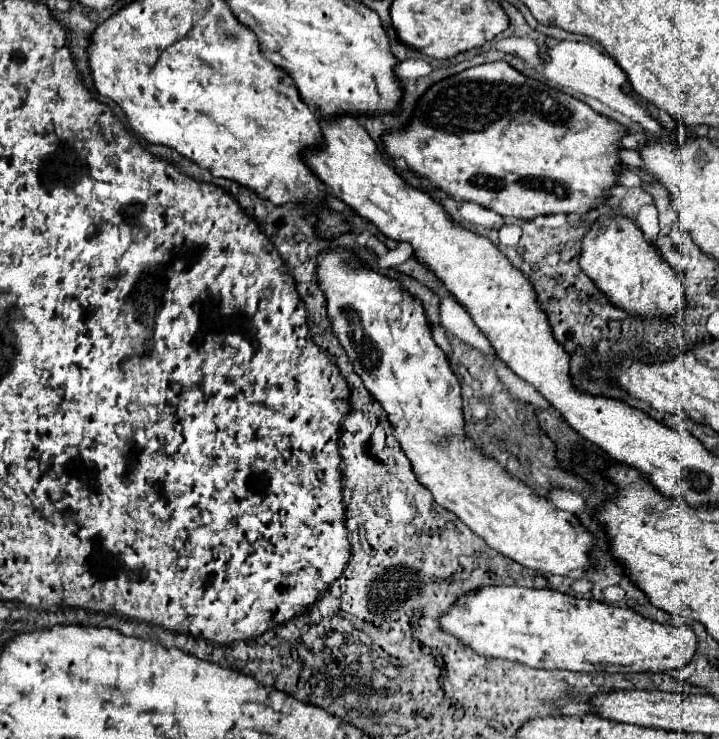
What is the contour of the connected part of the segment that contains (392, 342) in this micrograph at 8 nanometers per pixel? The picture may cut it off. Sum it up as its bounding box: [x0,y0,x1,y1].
[318,248,594,576]

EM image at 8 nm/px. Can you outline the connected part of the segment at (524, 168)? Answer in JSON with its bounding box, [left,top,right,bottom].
[384,62,628,220]

